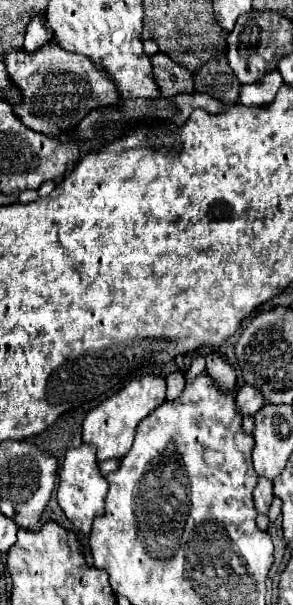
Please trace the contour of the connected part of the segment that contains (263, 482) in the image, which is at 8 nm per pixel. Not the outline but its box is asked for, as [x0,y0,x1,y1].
[254,477,274,515]

